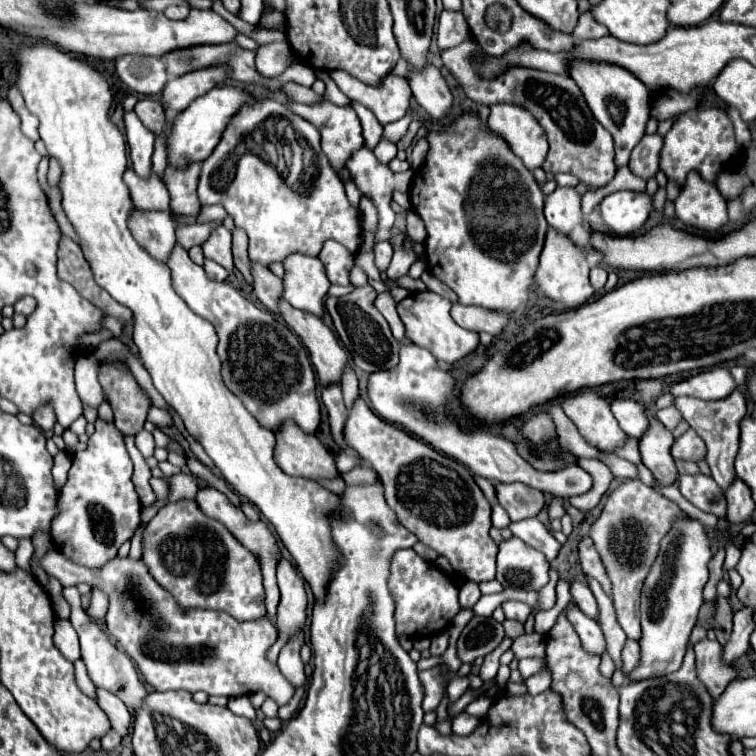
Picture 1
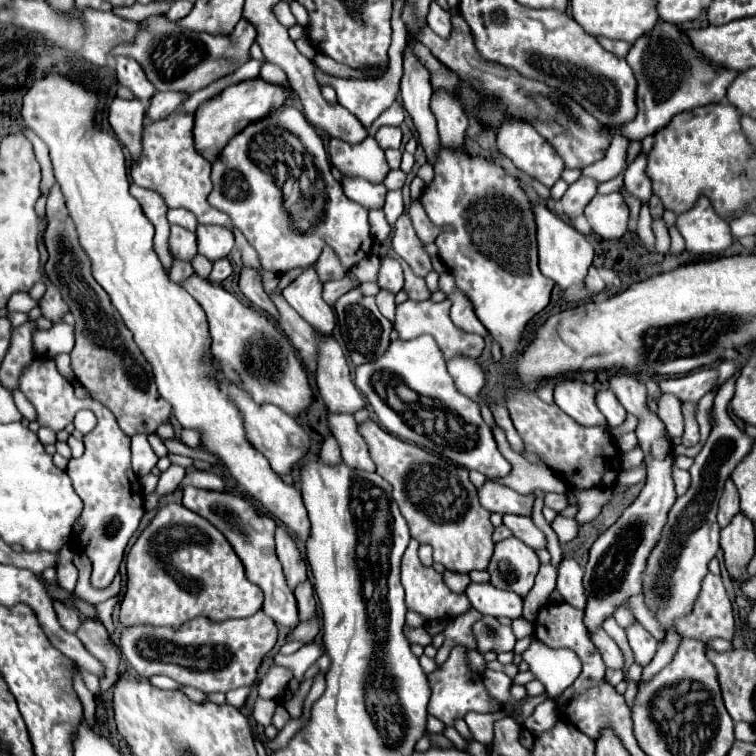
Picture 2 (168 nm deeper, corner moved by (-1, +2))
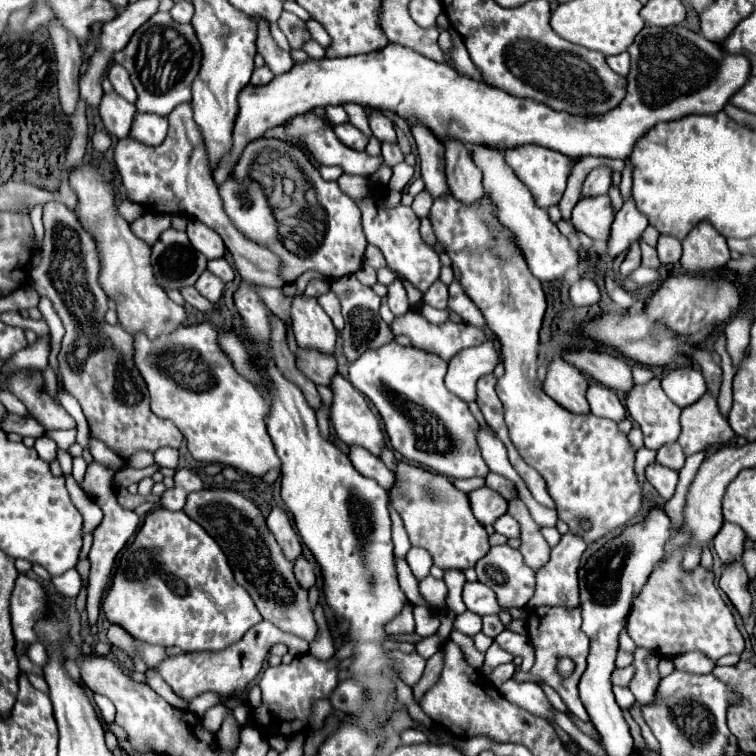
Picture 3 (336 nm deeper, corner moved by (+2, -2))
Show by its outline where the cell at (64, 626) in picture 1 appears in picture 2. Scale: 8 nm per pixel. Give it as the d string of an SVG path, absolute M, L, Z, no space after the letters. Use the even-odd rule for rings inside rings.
M79 670L81 676L82 676L82 679L86 685L86 687L91 691L93 692L93 694L95 696L102 696L102 692L100 690L100 685L99 685L99 679L89 673L89 672L86 672L86 671L82 671L82 670Z

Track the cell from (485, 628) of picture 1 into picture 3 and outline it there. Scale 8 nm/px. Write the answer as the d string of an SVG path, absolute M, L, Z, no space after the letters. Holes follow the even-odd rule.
M504 630L502 634L498 634L494 638L494 642L498 642L512 656L520 656L522 658L522 670L528 672L532 668L532 664L534 664L534 648L532 648L532 642L528 640L526 634L516 634L516 632Z

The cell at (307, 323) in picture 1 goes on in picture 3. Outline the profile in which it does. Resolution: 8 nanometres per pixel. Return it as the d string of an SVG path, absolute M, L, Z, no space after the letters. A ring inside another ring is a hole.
M338 374L332 380L332 392L334 392L334 402L332 402L332 408L330 408L330 422L332 422L334 430L336 430L336 436L346 446L366 448L368 452L374 452L376 458L380 458L382 456L382 450L386 446L384 432L382 432L382 426L380 426L380 418L368 406L366 396L362 392L358 392L348 380L344 380L342 374Z

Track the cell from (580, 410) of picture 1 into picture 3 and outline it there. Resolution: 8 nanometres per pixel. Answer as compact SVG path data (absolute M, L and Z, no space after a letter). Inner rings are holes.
M554 358L550 362L542 388L550 398L554 398L566 410L578 414L590 412L586 402L586 388L588 388L586 378L578 368L570 366L562 358Z

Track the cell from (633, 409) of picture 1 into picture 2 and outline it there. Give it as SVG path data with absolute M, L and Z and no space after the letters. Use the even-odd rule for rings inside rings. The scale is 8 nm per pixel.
M603 390L603 392L597 392L597 406L599 410L605 414L609 426L619 426L625 422L625 408L621 406L621 402L617 400L617 396L611 392L611 390Z

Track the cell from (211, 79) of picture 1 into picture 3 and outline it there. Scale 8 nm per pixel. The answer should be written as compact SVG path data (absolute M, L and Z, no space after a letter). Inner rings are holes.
M136 114L130 130L130 138L138 140L140 144L146 146L156 146L164 142L168 130L168 120L160 118L156 114Z

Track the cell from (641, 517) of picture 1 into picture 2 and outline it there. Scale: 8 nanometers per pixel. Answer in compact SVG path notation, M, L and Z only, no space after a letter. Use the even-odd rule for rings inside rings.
M639 622L629 626L625 632L627 632L627 638L629 638L631 650L635 654L635 662L641 664L641 666L647 666L651 662L651 658L655 656L659 642Z

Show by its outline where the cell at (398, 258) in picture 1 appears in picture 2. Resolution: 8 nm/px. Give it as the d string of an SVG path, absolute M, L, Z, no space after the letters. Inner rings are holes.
M403 214L395 226L397 230L393 236L393 250L411 266L415 276L425 276L431 270L431 260L423 250L423 242L417 238L409 216Z

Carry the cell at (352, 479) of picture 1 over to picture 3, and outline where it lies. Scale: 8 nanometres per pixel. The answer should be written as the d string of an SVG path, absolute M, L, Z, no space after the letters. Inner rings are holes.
M352 446L352 448L350 448L350 462L354 464L354 468L356 468L360 474L376 480L384 490L390 490L390 488L392 488L392 484L394 484L394 474L386 468L386 464L384 464L380 458L372 456L368 450Z

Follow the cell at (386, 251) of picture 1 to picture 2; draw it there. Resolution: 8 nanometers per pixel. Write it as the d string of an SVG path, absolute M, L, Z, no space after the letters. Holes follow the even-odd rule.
M385 254L381 258L381 268L379 268L379 280L377 280L379 288L385 288L393 294L397 294L403 288L403 270L401 264L391 258L389 254Z

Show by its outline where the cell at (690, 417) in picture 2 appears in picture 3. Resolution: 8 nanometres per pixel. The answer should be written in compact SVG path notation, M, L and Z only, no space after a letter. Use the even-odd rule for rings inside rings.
M706 392L698 402L682 410L680 426L682 434L678 438L678 444L682 446L686 456L706 452L712 446L728 444L736 436L726 416L722 416L712 392Z

